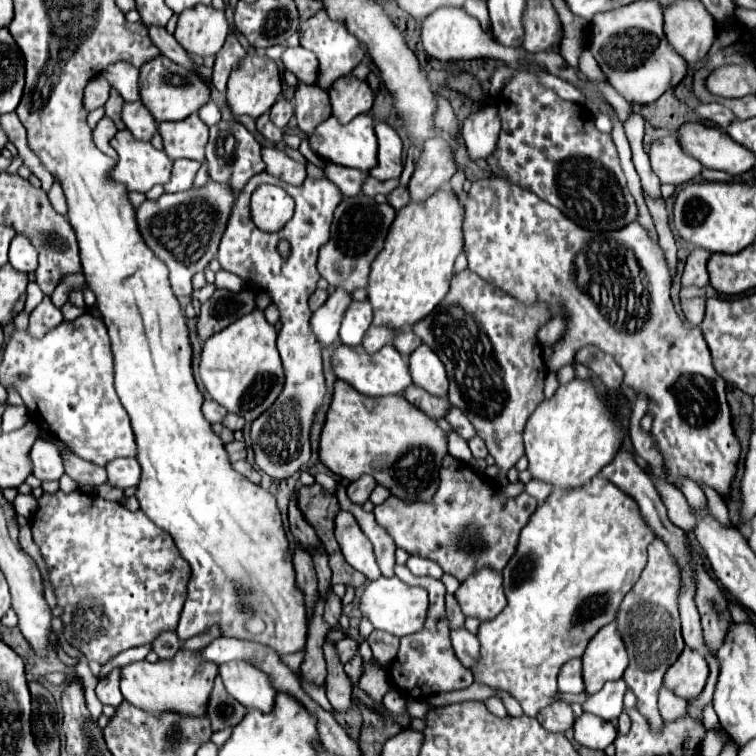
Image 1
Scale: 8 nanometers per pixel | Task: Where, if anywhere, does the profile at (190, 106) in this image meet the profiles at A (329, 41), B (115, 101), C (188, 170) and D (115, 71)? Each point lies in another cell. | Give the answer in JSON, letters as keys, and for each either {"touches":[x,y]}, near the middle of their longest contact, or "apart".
{"A":"apart","B":"apart","C":"apart","D":{"touches":[138,85]}}

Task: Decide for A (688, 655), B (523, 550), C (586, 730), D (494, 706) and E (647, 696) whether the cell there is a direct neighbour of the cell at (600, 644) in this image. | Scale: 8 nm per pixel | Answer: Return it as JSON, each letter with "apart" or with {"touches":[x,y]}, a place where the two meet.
{"A":"apart","B":{"touches":[593,636]},"C":"apart","D":"apart","E":{"touches":[625,646]}}

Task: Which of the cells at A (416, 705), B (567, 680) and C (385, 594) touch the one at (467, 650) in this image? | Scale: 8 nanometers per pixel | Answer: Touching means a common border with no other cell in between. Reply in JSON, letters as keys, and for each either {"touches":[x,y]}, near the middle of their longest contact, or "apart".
{"A":"apart","B":"apart","C":"apart"}

